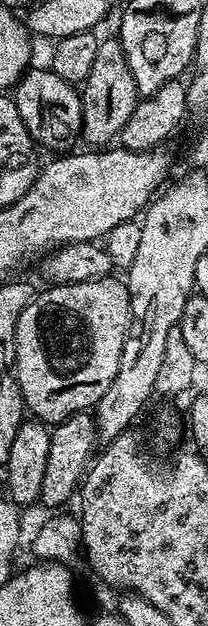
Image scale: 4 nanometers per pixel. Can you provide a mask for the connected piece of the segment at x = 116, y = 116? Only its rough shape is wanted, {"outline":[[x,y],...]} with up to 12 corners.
{"outline":[[117,38],[99,42],[80,94],[81,138],[121,136],[140,98]]}

